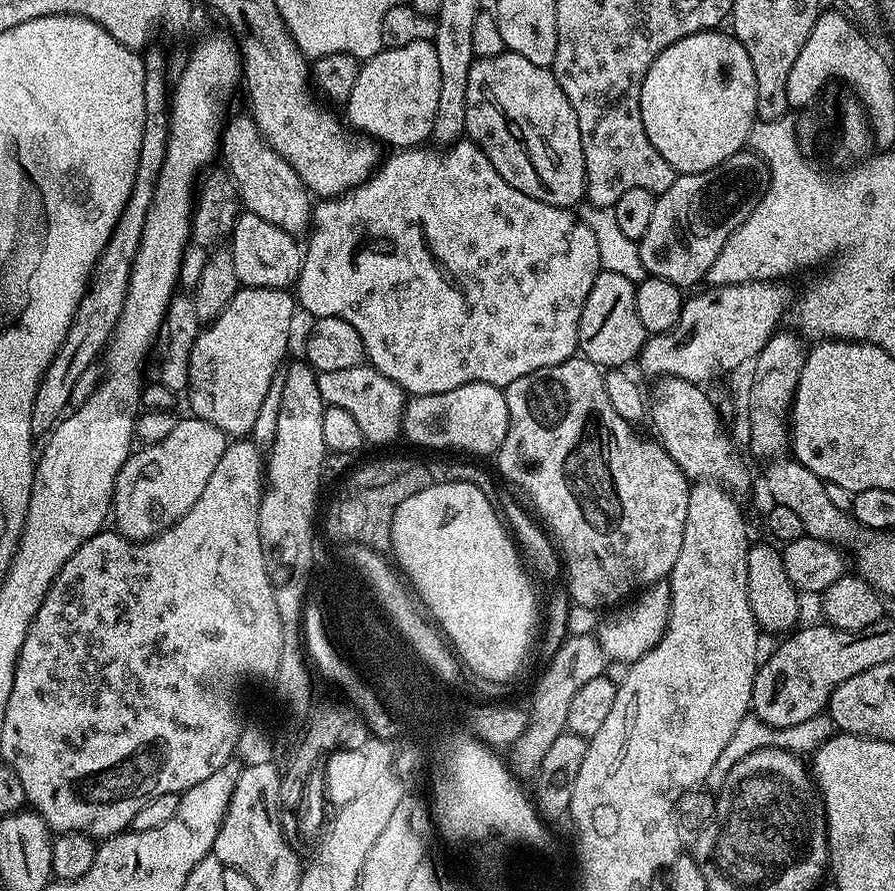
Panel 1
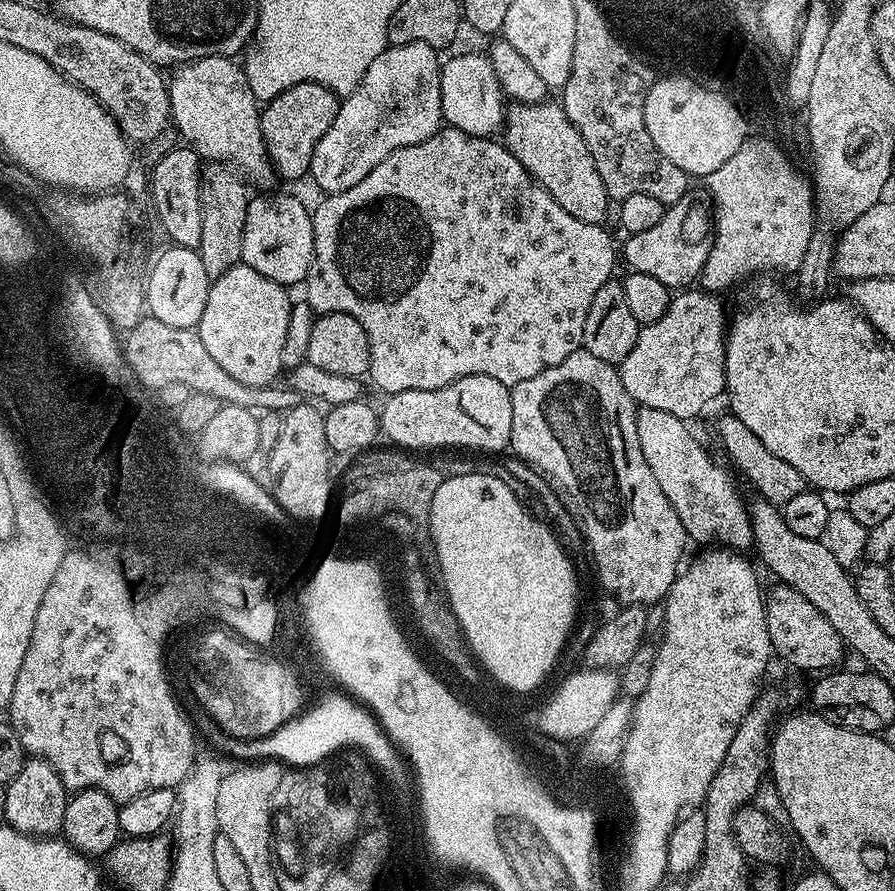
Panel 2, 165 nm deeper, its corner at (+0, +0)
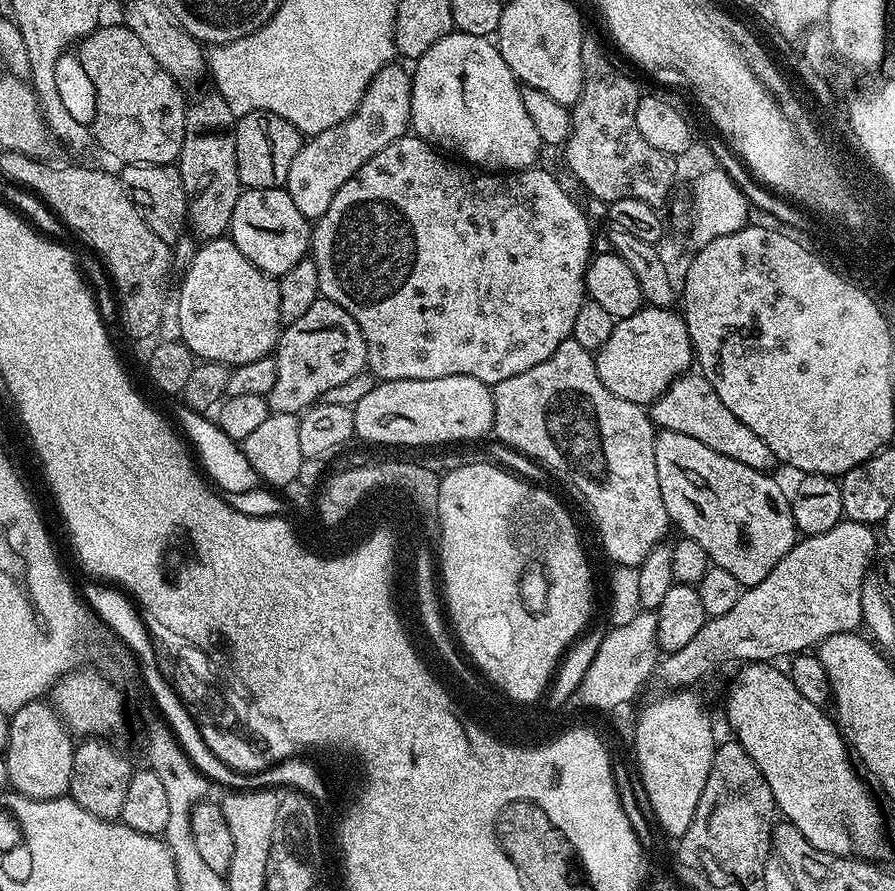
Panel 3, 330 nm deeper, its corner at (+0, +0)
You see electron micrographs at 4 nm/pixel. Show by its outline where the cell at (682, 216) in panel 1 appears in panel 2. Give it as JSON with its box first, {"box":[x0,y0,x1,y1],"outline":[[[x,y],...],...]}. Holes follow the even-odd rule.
{"box":[622,190,714,290],"outline":[[[696,190],[678,198],[678,202],[667,205],[662,214],[662,222],[642,234],[631,234],[622,244],[622,260],[631,271],[650,274],[658,282],[672,290],[693,285],[700,276],[702,266],[712,249],[714,235],[714,208],[707,195],[699,196]]]}

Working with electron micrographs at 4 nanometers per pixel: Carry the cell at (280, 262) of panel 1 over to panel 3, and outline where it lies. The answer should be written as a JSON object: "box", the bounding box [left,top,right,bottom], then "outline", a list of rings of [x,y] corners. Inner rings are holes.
{"box":[230,187,312,278],"outline":[[[287,187],[244,188],[238,206],[234,206],[230,238],[236,249],[254,262],[258,270],[278,278],[309,255],[312,228],[298,206],[294,206],[294,198],[290,198]]]}

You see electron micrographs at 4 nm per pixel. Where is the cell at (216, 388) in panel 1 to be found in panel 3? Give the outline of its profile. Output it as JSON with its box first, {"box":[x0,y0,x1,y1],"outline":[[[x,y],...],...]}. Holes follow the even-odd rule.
{"box":[176,238,282,366],"outline":[[[231,238],[203,241],[192,256],[184,281],[180,284],[180,297],[176,300],[176,324],[180,327],[179,339],[192,351],[192,355],[204,362],[235,366],[254,362],[269,355],[275,349],[282,331],[278,314],[278,283],[267,276],[254,262],[250,262],[236,249]]]}

